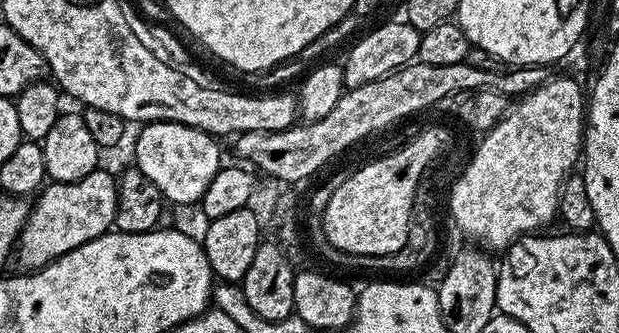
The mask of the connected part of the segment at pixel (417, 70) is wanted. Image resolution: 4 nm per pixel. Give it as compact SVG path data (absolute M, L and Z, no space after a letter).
M412 62L390 72L388 76L365 82L365 86L347 88L337 106L333 106L325 118L299 122L280 132L241 132L234 137L233 143L236 154L243 159L240 161L246 162L252 169L260 173L268 172L275 180L295 184L298 180L309 179L318 168L325 167L334 156L341 155L358 140L363 140L406 116L415 116L426 108L434 109L445 94L474 94L484 88L491 88L508 98L518 98L541 87L550 78L550 69L545 66L511 66L505 73L487 73L465 63L457 66L429 66Z

